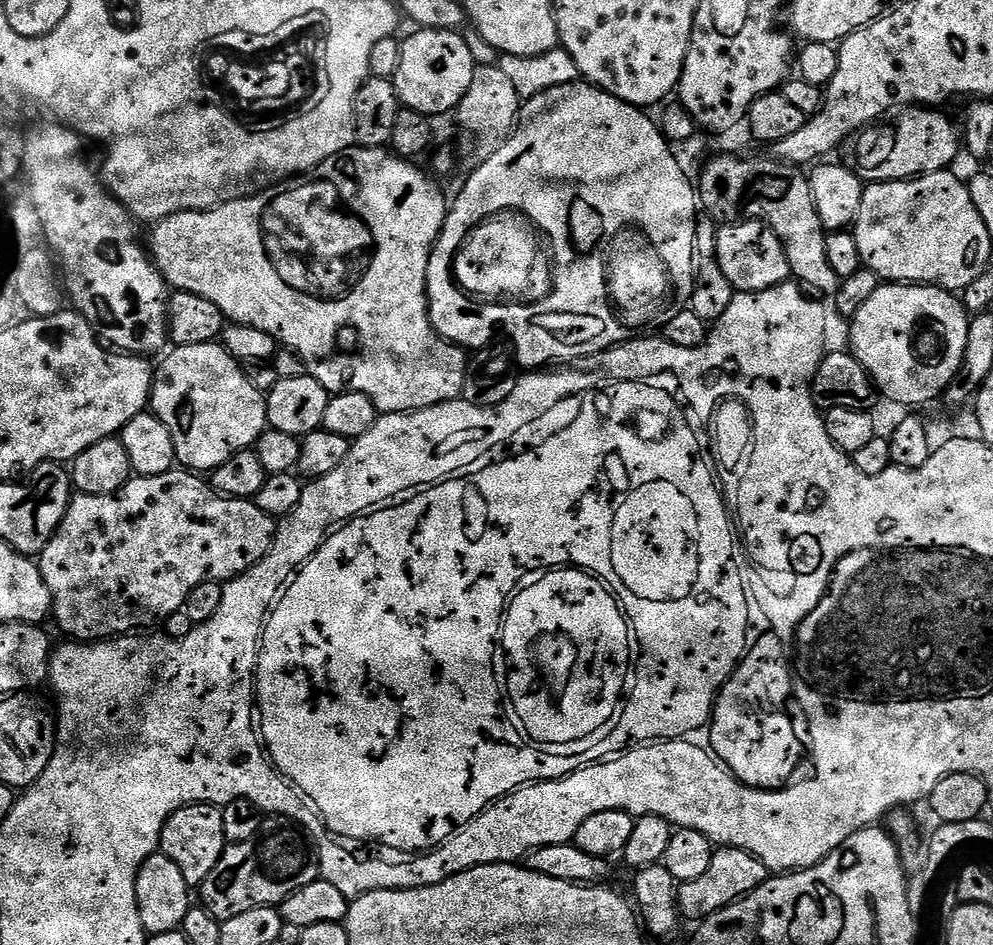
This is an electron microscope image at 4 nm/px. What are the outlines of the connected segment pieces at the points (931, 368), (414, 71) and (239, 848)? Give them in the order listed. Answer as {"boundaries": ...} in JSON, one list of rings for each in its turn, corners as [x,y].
{"boundaries":[[[[884,282],[874,294],[870,294],[870,299],[863,304],[862,310],[858,310],[856,316],[851,317],[852,324],[852,345],[850,351],[856,357],[856,361],[868,372],[868,377],[876,385],[879,395],[888,400],[893,400],[896,404],[928,404],[932,399],[939,397],[950,386],[950,382],[958,374],[962,366],[962,358],[966,354],[966,334],[968,333],[968,321],[970,316],[953,293],[945,292],[943,288],[929,286],[927,284],[901,284],[899,282]]],[[[416,30],[413,36],[400,45],[400,61],[394,77],[396,94],[407,111],[421,112],[437,118],[443,112],[451,113],[470,90],[477,64],[460,32]]],[[[283,818],[272,823],[250,842],[228,844],[218,866],[214,866],[199,885],[199,903],[216,921],[229,920],[245,910],[279,906],[290,894],[302,890],[302,886],[310,886],[310,882],[321,879],[320,857],[309,837]]]]}

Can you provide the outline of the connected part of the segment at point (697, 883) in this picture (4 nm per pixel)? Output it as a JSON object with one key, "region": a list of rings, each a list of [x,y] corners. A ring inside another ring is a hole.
{"region":[[[717,847],[712,854],[712,861],[706,874],[693,880],[683,881],[678,888],[678,905],[681,917],[685,921],[699,922],[714,915],[718,910],[730,906],[736,900],[742,900],[754,890],[758,890],[770,879],[770,873],[765,864],[754,858],[741,848]]]}

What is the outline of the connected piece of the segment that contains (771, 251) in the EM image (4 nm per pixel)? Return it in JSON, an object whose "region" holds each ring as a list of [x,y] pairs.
{"region":[[[741,220],[739,224],[721,224],[716,229],[718,266],[726,274],[726,282],[736,292],[761,292],[789,283],[792,267],[782,242],[760,220]]]}

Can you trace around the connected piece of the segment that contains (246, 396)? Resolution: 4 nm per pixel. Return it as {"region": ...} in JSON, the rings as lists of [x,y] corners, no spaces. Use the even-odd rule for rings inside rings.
{"region":[[[223,343],[171,350],[160,365],[155,365],[150,408],[174,438],[176,464],[193,474],[211,474],[234,454],[255,445],[268,427],[268,402]]]}

